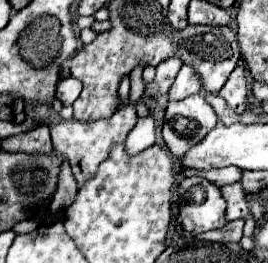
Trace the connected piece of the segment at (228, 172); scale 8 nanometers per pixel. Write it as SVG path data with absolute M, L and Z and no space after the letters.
M222 167L222 169L208 169L208 171L184 169L182 175L184 175L184 177L200 175L200 177L208 179L210 183L214 183L216 187L222 187L222 185L228 185L228 183L238 183L238 181L240 181L240 169L236 169L236 167Z

